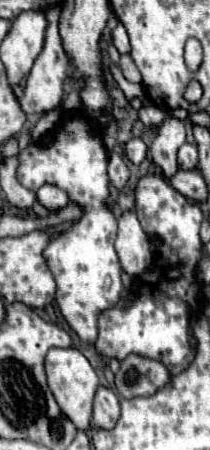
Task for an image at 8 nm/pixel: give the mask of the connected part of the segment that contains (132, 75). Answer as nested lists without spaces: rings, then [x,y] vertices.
[[[120,55],[120,69],[122,69],[124,77],[130,83],[140,83],[142,81],[140,79],[140,73],[138,73],[138,69],[136,69],[136,65],[134,65],[134,61],[132,61],[130,55]]]

